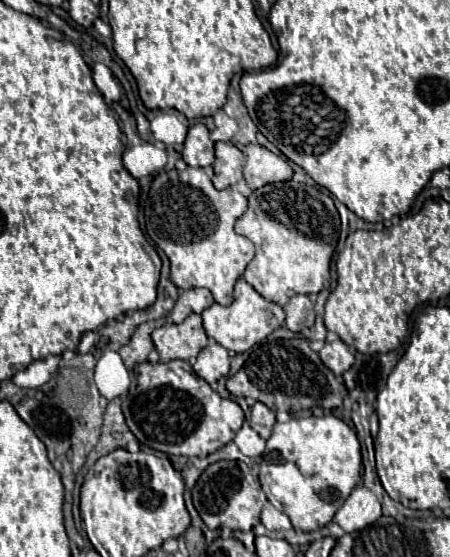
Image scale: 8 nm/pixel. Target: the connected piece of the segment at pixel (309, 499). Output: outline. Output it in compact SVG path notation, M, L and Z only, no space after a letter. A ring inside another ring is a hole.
M335 415L275 423L259 461L261 487L267 499L289 515L299 531L325 527L361 479L361 445L355 431Z

